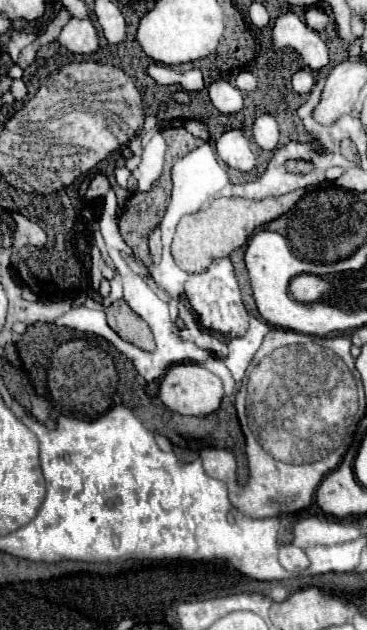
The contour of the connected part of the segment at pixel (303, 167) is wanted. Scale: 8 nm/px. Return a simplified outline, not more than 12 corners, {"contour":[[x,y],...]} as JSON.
{"contour":[[289,160],[285,166],[293,174],[307,174],[313,164],[305,160]]}

